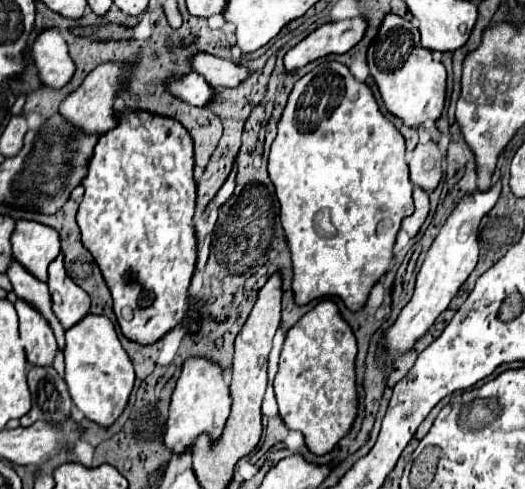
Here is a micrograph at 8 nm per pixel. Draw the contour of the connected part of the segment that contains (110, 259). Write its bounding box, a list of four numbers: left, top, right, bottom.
[76,114,200,346]

